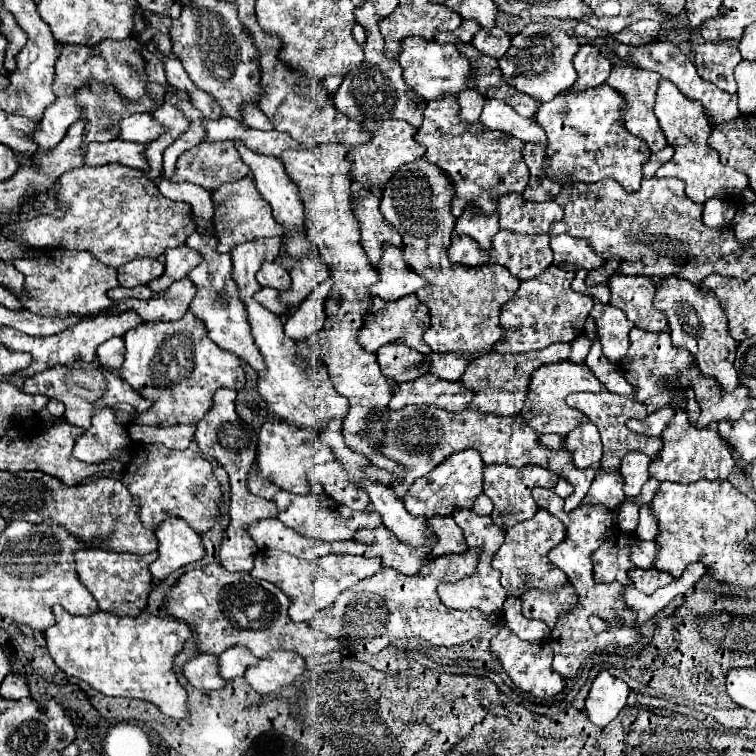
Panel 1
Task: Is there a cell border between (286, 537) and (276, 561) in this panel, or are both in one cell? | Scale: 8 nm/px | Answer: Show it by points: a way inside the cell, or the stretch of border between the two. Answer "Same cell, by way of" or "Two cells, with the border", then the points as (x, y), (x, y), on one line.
Two cells, with the border (259, 549), (275, 548), (306, 560), (315, 560), (318, 556), (332, 552), (363, 555)

